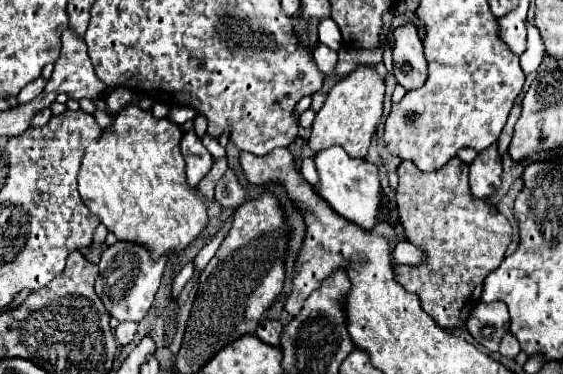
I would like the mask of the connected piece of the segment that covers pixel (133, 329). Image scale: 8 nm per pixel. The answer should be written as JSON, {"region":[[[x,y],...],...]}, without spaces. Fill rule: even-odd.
{"region":[[[119,323],[117,329],[115,329],[117,341],[119,341],[121,345],[131,343],[133,337],[135,337],[135,333],[137,333],[137,323]]]}

